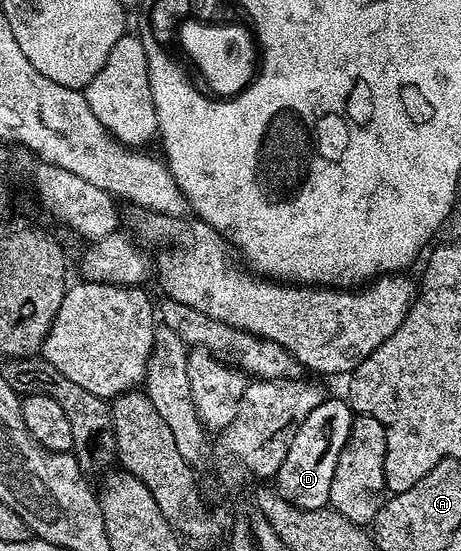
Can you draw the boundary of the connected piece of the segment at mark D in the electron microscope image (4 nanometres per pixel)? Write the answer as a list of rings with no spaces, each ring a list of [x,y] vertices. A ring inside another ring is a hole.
[[[325,399],[319,407],[315,407],[315,411],[311,411],[311,415],[307,415],[307,419],[303,419],[295,439],[291,439],[287,459],[283,459],[283,467],[279,467],[275,478],[275,488],[283,499],[301,509],[324,509],[329,505],[335,463],[339,463],[339,451],[343,451],[343,443],[347,443],[354,416],[348,400]]]

